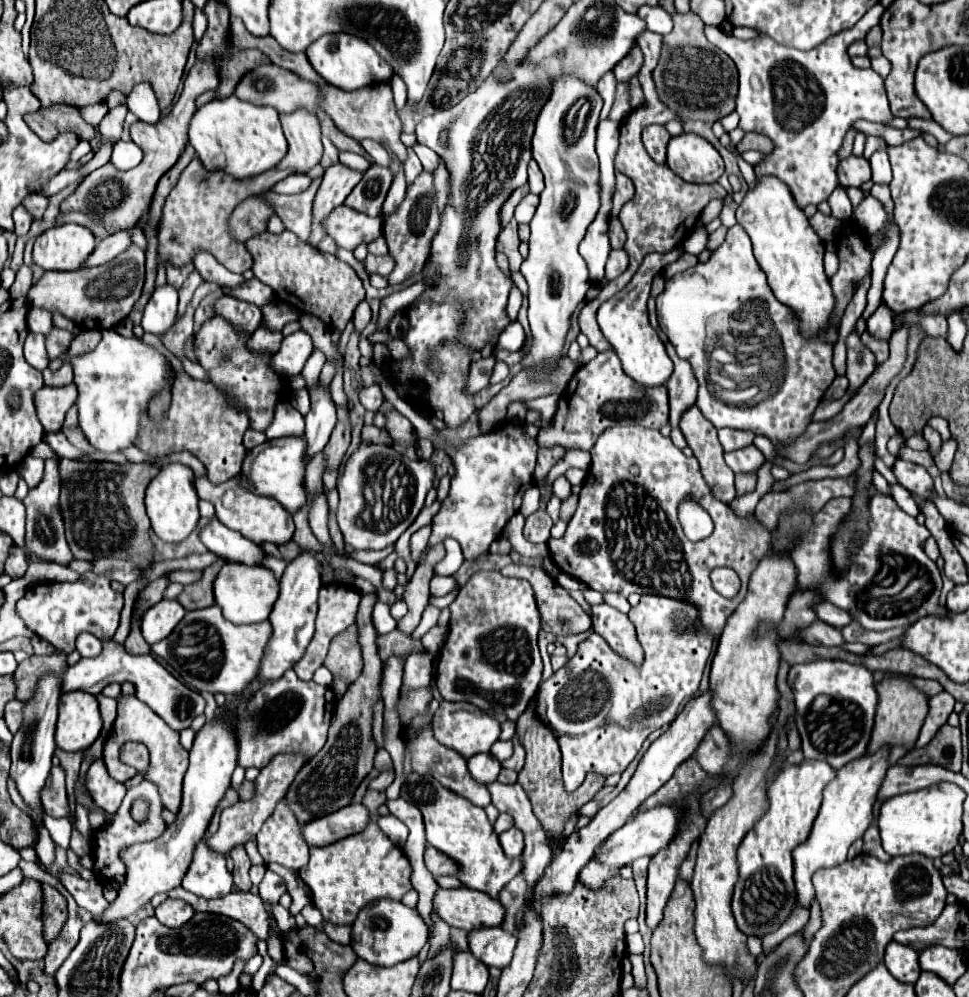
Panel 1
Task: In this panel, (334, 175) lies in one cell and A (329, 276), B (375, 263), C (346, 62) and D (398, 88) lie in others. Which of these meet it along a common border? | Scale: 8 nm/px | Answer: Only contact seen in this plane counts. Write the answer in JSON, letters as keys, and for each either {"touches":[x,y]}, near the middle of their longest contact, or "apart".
{"A":{"touches":[310,245]},"B":"apart","C":"apart","D":"apart"}

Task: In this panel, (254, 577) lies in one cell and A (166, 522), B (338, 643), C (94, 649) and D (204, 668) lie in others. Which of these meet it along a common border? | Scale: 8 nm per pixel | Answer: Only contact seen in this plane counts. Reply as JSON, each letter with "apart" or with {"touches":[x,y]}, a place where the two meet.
{"A":"apart","B":"apart","C":"apart","D":{"touches":[236,623]}}

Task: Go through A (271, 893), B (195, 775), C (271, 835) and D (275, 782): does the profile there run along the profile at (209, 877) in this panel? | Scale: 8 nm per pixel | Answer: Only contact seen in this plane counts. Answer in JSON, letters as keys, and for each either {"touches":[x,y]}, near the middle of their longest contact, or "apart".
{"A":"apart","B":{"touches":[191,861]},"C":"apart","D":{"touches":[213,850]}}

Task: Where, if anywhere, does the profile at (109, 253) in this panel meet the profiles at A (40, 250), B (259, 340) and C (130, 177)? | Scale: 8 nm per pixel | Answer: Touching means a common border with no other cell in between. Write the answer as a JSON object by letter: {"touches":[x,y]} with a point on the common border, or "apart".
{"A":{"touches":[92,253]},"B":"apart","C":{"touches":[121,230]}}

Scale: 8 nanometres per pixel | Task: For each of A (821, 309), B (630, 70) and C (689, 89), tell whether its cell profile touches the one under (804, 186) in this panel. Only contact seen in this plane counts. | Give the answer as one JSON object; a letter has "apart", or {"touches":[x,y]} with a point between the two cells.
{"A":{"touches":[785,185]},"B":"apart","C":{"touches":[730,58]}}

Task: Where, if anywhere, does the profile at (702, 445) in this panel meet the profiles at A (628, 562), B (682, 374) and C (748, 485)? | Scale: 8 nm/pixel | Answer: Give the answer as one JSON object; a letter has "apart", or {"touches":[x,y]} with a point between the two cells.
{"A":{"touches":[706,483]},"B":{"touches":[683,413]},"C":{"touches":[734,486]}}

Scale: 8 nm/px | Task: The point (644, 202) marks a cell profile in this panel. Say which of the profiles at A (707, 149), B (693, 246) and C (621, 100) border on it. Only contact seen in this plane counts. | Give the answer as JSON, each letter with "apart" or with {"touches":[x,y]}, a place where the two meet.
{"A":{"touches":[688,181]},"B":{"touches":[686,235]},"C":{"touches":[627,116]}}

